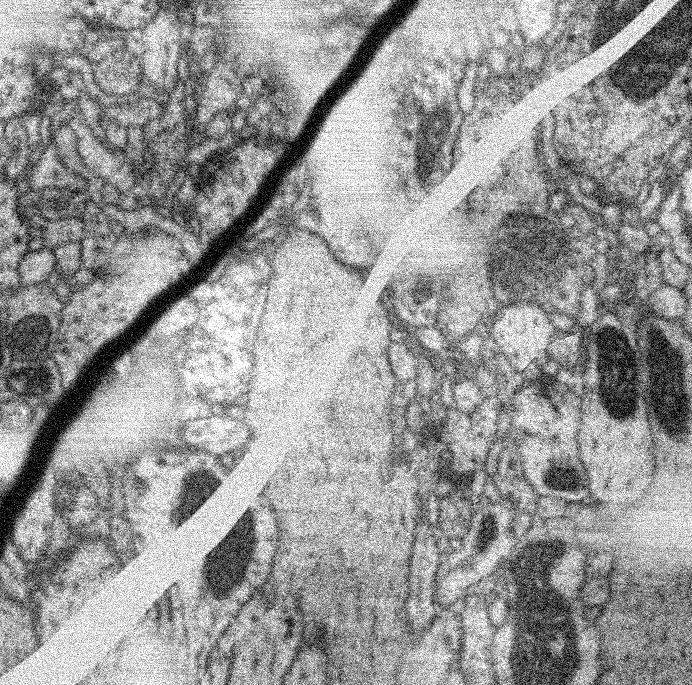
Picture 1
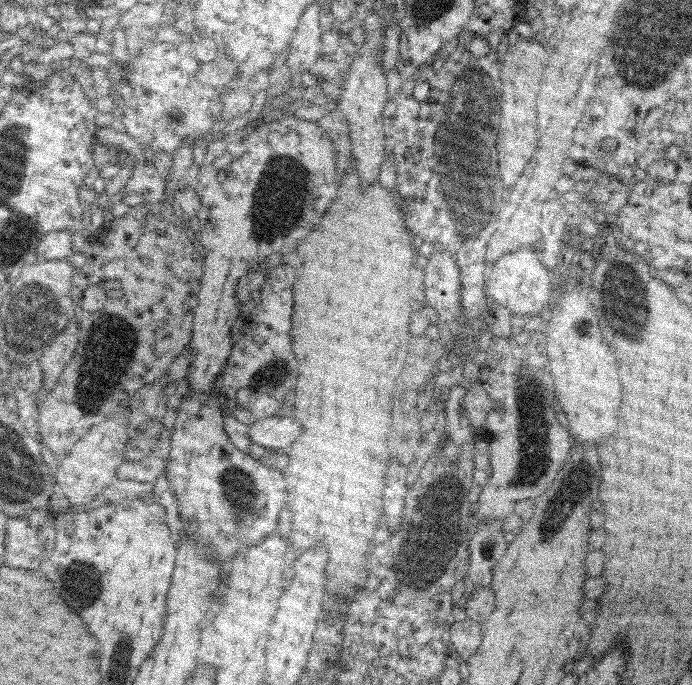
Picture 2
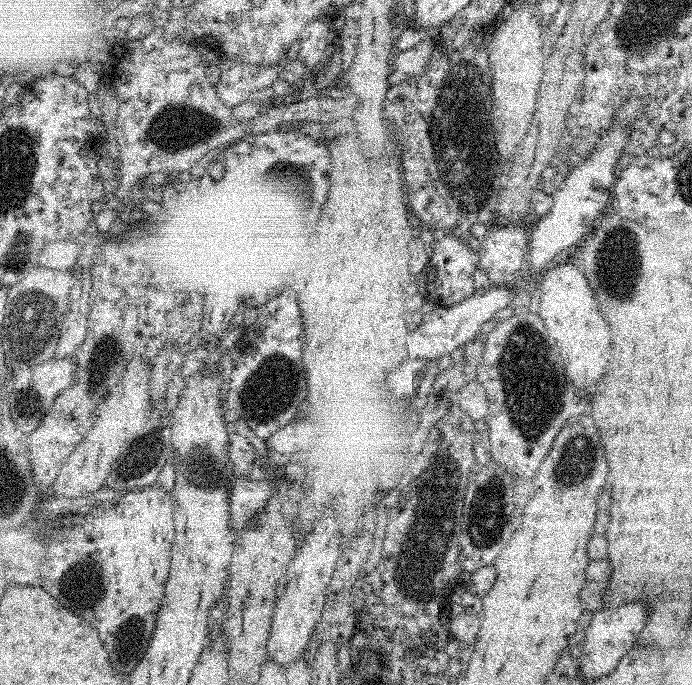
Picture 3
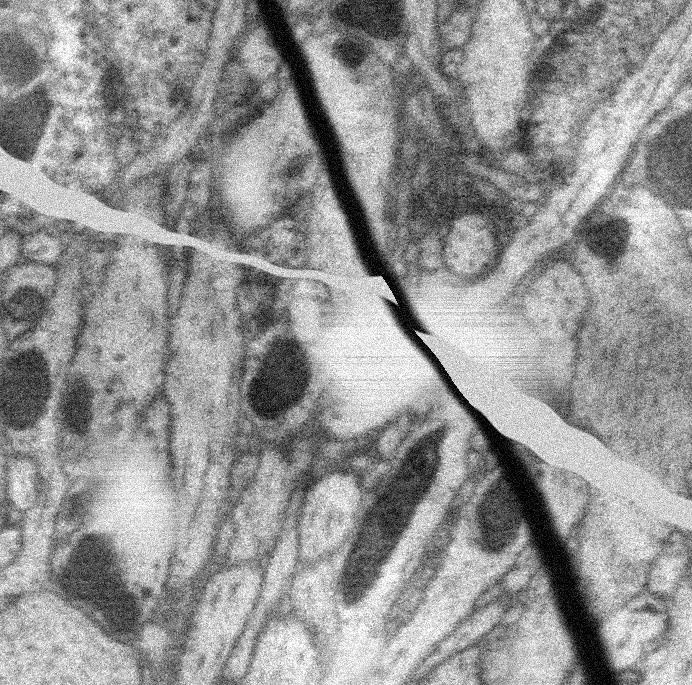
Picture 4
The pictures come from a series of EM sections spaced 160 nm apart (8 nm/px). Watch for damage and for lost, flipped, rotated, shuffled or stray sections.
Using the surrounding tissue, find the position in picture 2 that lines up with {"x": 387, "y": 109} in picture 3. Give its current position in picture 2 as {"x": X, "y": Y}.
{"x": 389, "y": 121}

